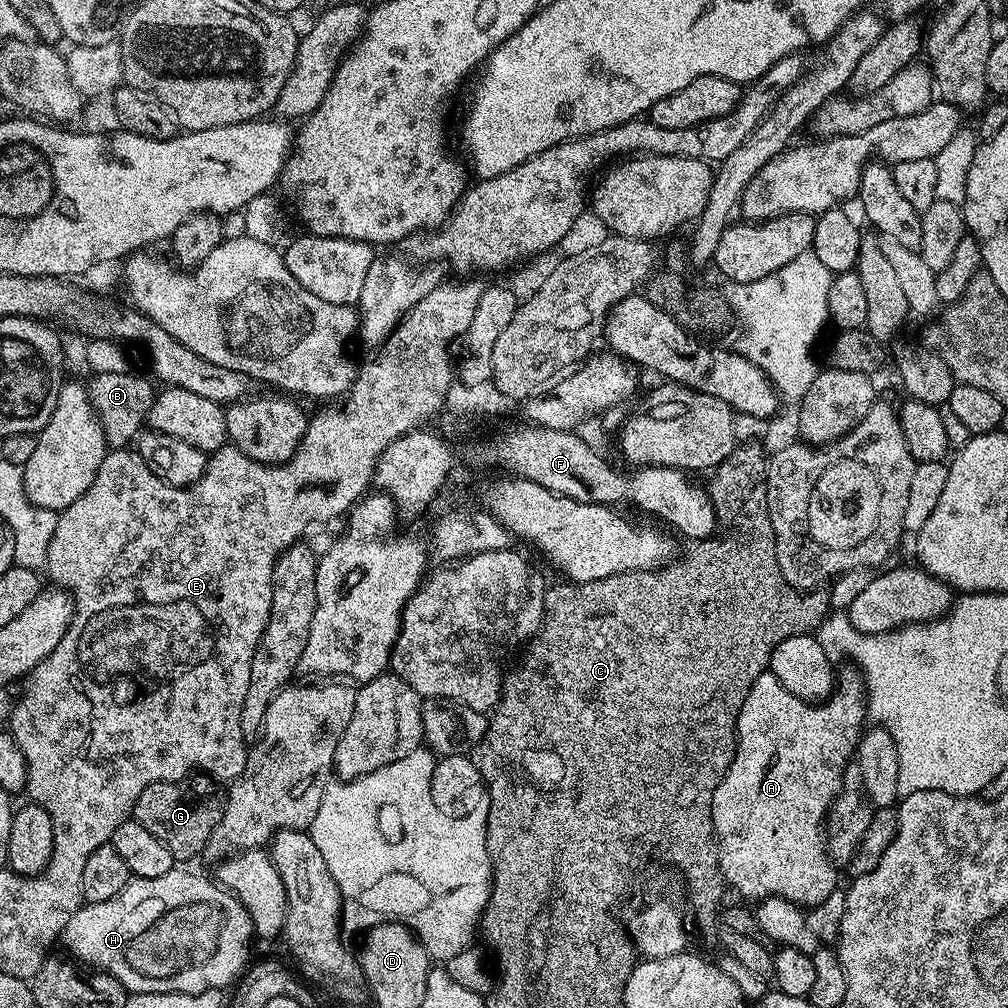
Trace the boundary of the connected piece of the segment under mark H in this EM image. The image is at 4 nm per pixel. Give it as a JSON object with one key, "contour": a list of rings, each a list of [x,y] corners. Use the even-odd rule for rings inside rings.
{"contour":[[[173,867],[171,872],[161,874],[159,878],[129,879],[126,887],[114,898],[110,898],[106,902],[85,903],[81,906],[74,914],[74,918],[70,918],[70,922],[66,922],[64,927],[62,944],[68,947],[69,953],[67,952],[67,955],[81,965],[89,964],[89,969],[112,976],[130,994],[138,992],[181,992],[182,994],[194,994],[196,996],[199,992],[224,990],[227,984],[229,986],[235,985],[245,971],[244,963],[248,960],[248,951],[252,948],[252,940],[254,941],[250,914],[242,906],[240,899],[227,892],[225,888],[221,888],[215,879],[208,877],[207,880],[206,877],[199,876],[196,872],[183,872],[180,868],[183,867]]]}

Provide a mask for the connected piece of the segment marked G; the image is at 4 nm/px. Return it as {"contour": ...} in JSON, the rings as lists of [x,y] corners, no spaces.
{"contour":[[[192,774],[183,780],[159,780],[138,794],[131,819],[146,826],[170,850],[173,861],[192,860],[203,853],[224,813],[225,797],[220,788],[211,776],[203,774]]]}

